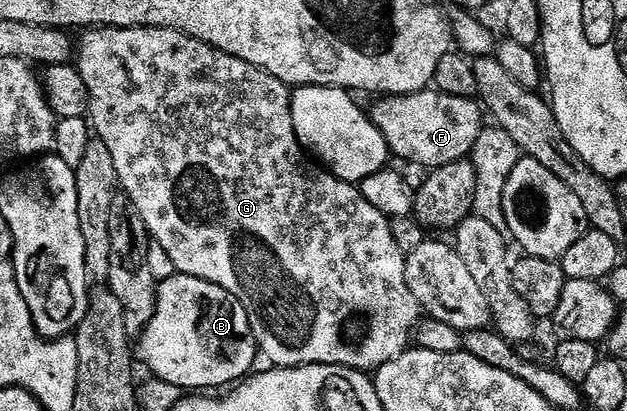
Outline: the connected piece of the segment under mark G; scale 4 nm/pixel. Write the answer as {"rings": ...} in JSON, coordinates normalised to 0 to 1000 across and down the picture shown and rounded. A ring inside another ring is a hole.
{"rings":[[[147,68],[134,75],[128,88],[132,90],[124,90],[123,97],[123,168],[129,190],[134,192],[136,209],[140,212],[140,238],[144,243],[142,299],[150,328],[161,345],[167,345],[167,358],[180,382],[180,404],[187,414],[187,433],[190,436],[188,455],[209,484],[212,501],[219,501],[219,511],[234,552],[234,572],[241,577],[246,591],[262,603],[263,618],[270,618],[270,628],[276,628],[281,664],[340,686],[365,715],[372,715],[372,725],[378,725],[378,735],[384,735],[384,745],[391,745],[391,764],[397,764],[397,793],[407,815],[411,854],[418,864],[421,856],[432,873],[431,883],[437,893],[478,895],[488,886],[536,886],[545,895],[571,895],[576,905],[590,908],[596,898],[614,891],[614,881],[627,881],[627,871],[633,871],[641,856],[648,856],[657,844],[659,810],[668,796],[671,776],[671,752],[665,725],[659,725],[656,689],[649,681],[649,628],[640,608],[640,599],[633,599],[633,579],[627,579],[624,535],[614,521],[608,521],[608,511],[600,511],[589,491],[582,491],[582,482],[574,472],[568,450],[537,436],[530,418],[523,418],[520,409],[510,404],[501,387],[493,384],[490,372],[483,367],[474,326],[467,316],[466,217],[459,207],[448,202],[442,190],[435,190],[435,180],[429,180],[410,161],[397,161],[397,151],[384,151],[384,141],[372,141],[372,131],[359,131],[314,92],[297,88],[295,80],[282,75],[281,68]]]}

